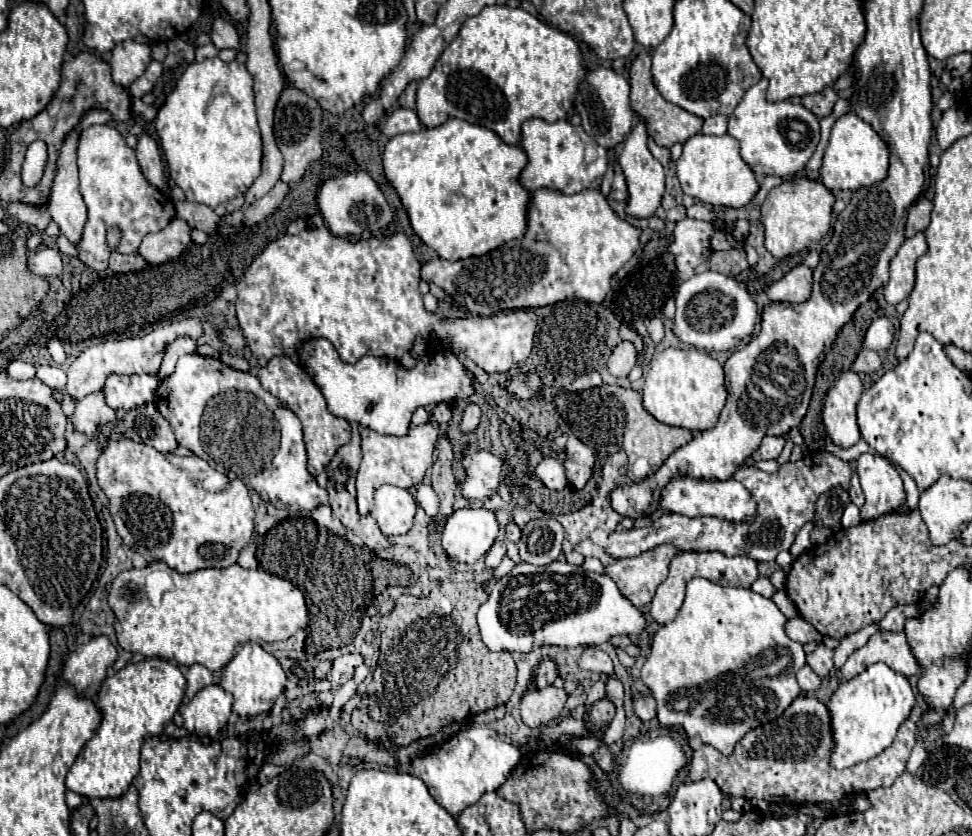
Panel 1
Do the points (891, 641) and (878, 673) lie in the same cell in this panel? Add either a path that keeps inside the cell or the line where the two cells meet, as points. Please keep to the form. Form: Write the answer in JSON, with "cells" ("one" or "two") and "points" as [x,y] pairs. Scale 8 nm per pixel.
{"cells":"two","points":[[843,680],[850,680],[858,676],[877,662],[884,662],[895,672],[908,677]]}

